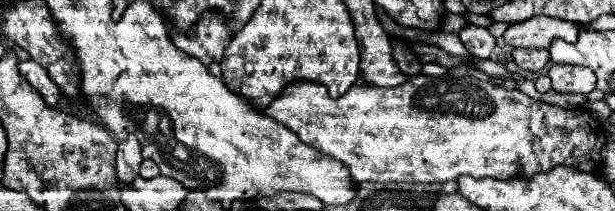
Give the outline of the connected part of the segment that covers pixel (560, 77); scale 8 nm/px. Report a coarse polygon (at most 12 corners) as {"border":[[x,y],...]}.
{"border":[[553,65],[549,77],[559,93],[595,89],[589,67]]}

